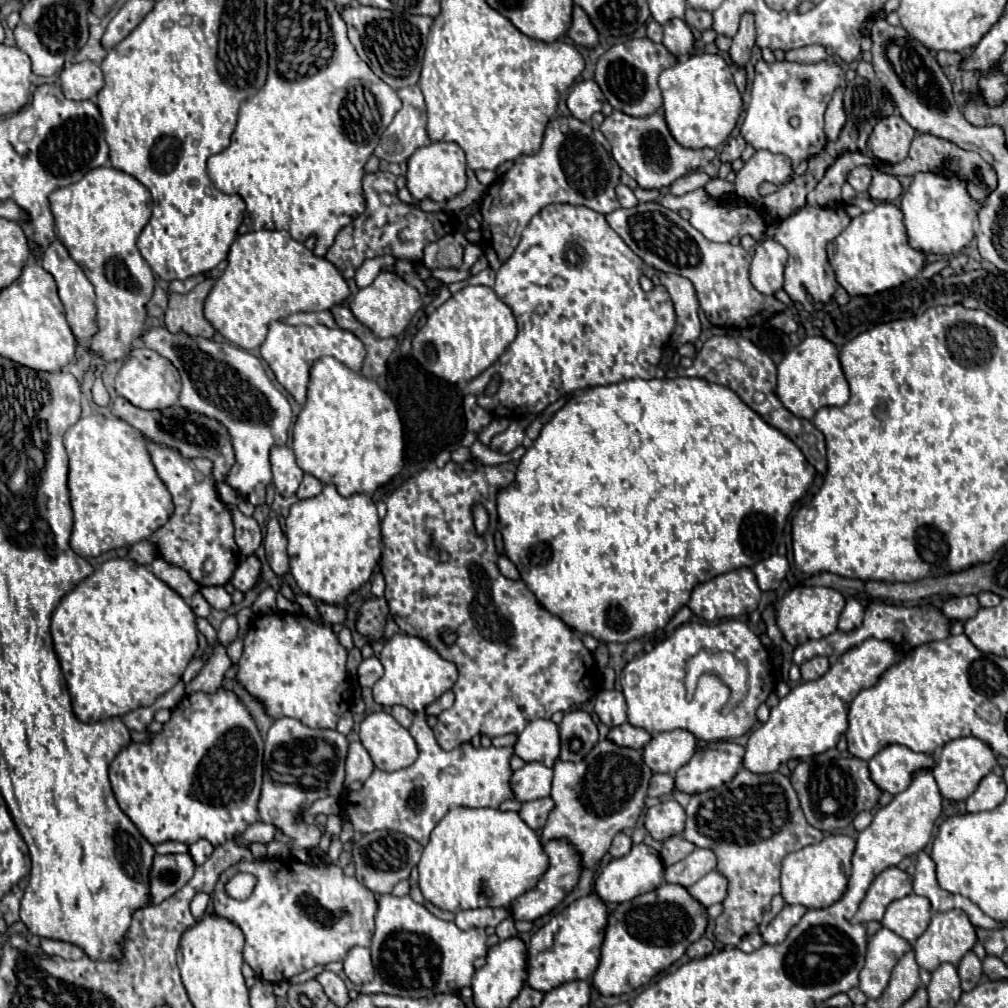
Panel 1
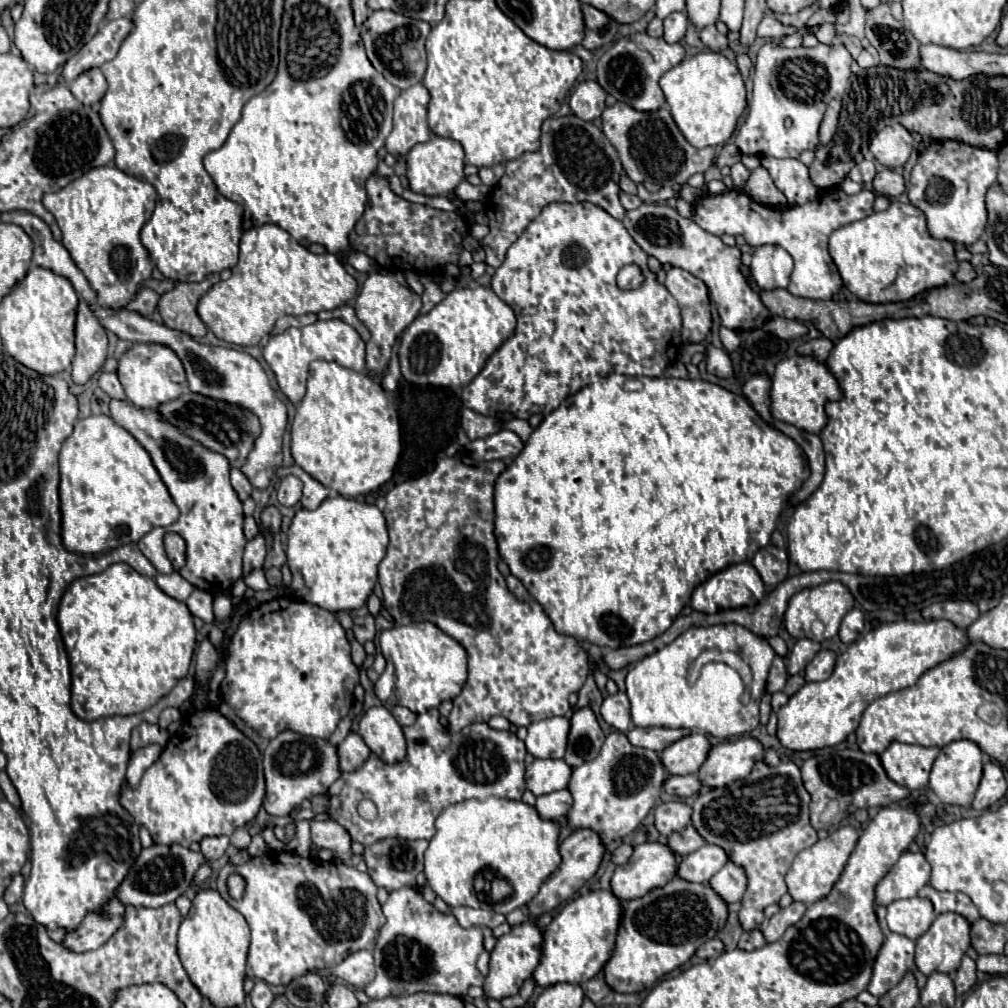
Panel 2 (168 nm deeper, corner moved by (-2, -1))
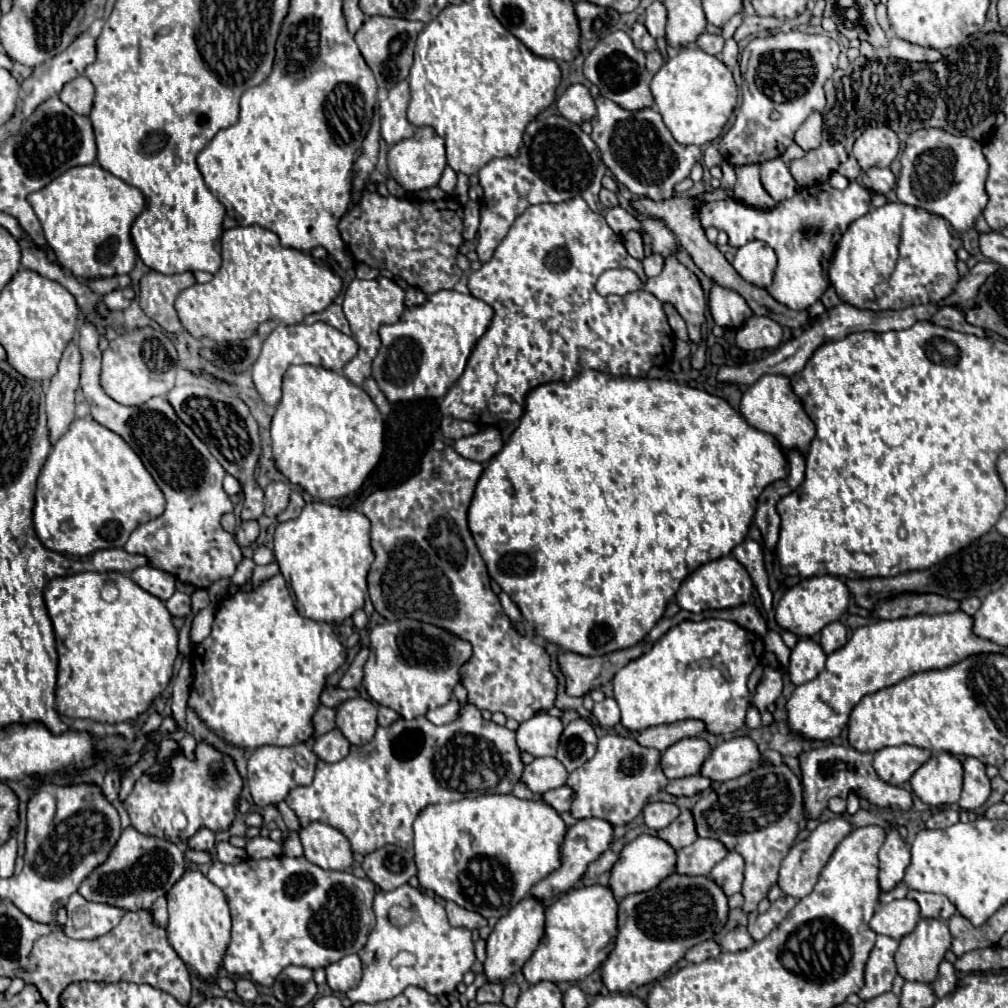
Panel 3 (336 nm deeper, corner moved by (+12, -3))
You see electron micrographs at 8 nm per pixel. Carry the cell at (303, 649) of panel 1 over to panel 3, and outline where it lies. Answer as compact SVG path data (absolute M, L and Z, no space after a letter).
M284 577L264 581L256 591L238 591L226 599L212 623L212 633L192 651L194 683L188 705L224 741L256 749L262 745L298 745L314 735L312 717L320 707L326 677L346 661L346 649L328 623L302 617L286 589Z

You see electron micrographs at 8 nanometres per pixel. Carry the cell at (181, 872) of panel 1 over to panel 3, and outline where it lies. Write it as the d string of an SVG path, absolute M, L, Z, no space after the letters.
M134 827L122 831L112 855L82 885L80 895L88 901L108 903L124 911L150 909L160 895L168 895L174 883L184 875L186 859L178 845L168 839L138 833Z

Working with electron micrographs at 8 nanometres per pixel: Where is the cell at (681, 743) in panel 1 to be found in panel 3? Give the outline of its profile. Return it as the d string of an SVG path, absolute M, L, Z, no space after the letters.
M698 737L680 739L662 753L660 767L668 779L696 775L704 759L708 757L708 751L710 751L710 745L704 739L698 739Z

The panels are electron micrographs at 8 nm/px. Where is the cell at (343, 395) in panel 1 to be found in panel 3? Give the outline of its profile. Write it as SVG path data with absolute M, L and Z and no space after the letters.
M314 365L288 367L270 433L278 471L320 501L358 491L384 449L384 419L368 393L344 375Z

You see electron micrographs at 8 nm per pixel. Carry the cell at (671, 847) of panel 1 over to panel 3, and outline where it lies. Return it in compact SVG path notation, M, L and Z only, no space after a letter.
M684 811L680 813L664 831L658 831L658 837L664 839L668 845L672 845L672 849L682 849L686 845L692 845L698 837L696 837L696 827L692 823L692 813Z

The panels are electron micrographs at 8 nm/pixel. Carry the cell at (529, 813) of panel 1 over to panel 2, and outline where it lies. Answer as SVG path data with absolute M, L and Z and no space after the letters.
M568 789L546 793L536 799L536 811L540 813L540 817L554 819L554 821L566 817L570 805L572 805L572 797L570 797Z

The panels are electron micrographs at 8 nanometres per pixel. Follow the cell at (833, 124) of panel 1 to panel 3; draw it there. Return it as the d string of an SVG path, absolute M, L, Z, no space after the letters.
M814 111L796 131L796 143L804 151L810 151L820 145L820 139L822 139L822 115L818 111Z

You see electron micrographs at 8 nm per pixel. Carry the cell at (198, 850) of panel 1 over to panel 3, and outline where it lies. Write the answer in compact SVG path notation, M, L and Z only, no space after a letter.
M200 829L194 837L188 839L188 845L198 851L210 851L214 847L214 833L210 829Z

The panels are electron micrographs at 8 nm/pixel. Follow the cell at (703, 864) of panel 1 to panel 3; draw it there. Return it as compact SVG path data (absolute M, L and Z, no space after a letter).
M696 839L696 843L680 849L676 855L676 873L696 877L708 875L710 869L728 855L728 851L724 851L724 845L714 839Z

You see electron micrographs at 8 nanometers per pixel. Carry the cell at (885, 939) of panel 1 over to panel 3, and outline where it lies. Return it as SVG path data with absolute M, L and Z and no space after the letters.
M886 935L876 937L876 945L870 951L870 959L866 963L864 987L858 991L860 999L868 1001L892 989L892 981L896 977L896 965L894 965L896 949L898 949L896 939Z

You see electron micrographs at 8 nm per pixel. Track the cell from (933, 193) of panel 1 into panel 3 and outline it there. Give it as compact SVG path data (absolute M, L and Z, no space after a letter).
M924 129L908 137L900 163L902 169L896 195L902 203L920 207L936 217L946 219L958 233L974 229L974 223L988 201L984 191L988 163L982 155L980 143L968 137L948 135L940 129Z

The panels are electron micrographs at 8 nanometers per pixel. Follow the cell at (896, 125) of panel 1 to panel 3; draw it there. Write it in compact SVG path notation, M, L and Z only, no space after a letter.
M890 127L866 129L854 143L854 157L860 167L868 171L870 167L890 167L900 151L900 139Z

